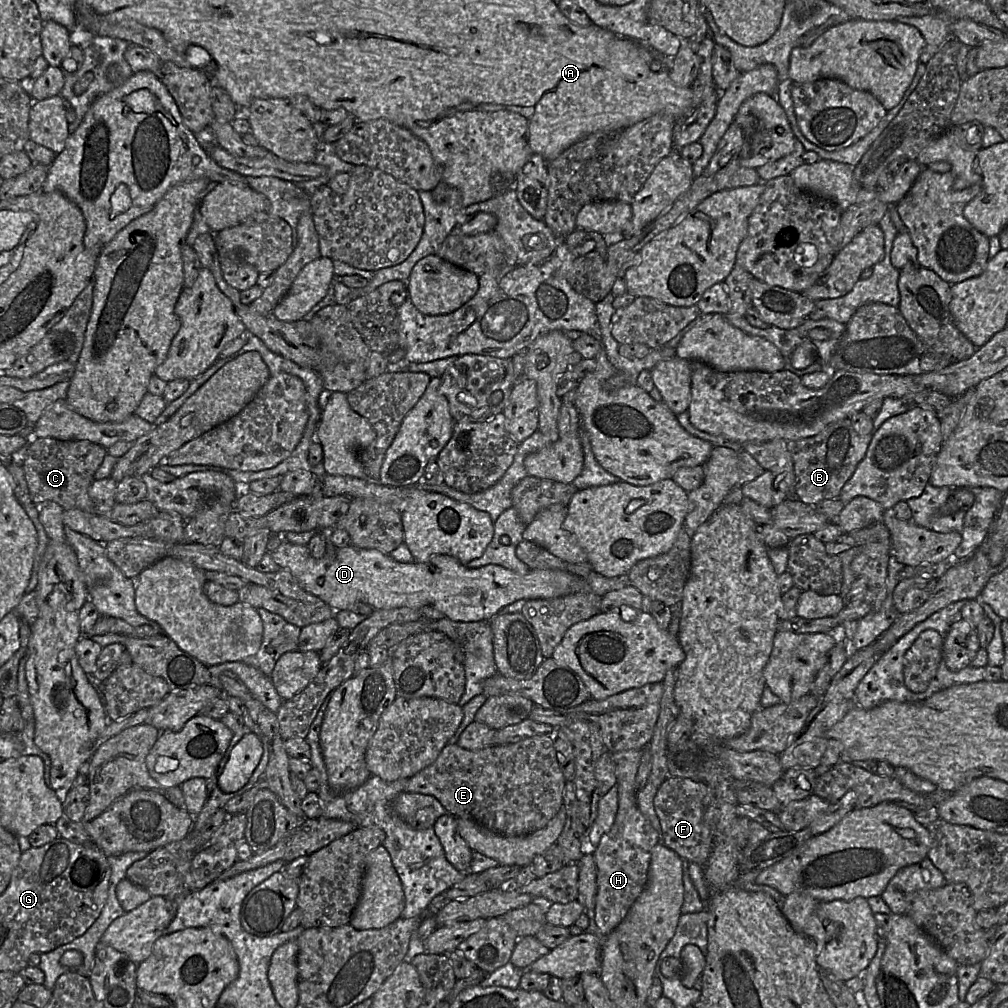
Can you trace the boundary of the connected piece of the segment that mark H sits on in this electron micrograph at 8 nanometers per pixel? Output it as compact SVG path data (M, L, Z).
M627 750L611 754L615 765L618 788L618 811L610 830L592 850L596 864L597 893L595 897L595 924L606 937L625 918L640 896L648 881L652 849L661 841L661 834L654 829L637 805L636 774L642 750Z

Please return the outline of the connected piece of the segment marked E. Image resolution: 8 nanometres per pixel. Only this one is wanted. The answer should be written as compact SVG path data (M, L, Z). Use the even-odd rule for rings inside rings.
M538 735L519 742L466 750L447 744L437 759L409 779L404 792L436 798L447 814L465 818L507 837L523 836L544 828L563 806L566 779L560 769L552 735Z

